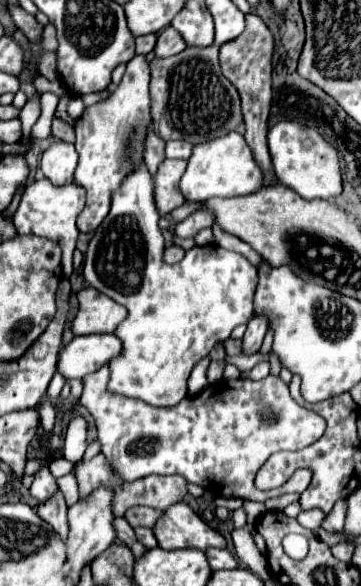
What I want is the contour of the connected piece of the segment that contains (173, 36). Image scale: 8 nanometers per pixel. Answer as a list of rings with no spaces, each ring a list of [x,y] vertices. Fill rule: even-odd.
[[[169,25],[167,29],[163,29],[157,35],[157,45],[153,49],[155,57],[169,57],[169,55],[177,55],[181,53],[181,49],[185,49],[185,41],[181,39],[181,35]]]

